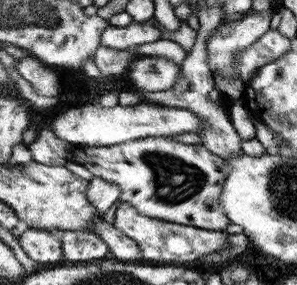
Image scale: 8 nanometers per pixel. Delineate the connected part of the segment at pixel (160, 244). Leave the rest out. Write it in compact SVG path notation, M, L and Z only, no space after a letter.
M123 202L119 206L115 220L119 229L130 238L137 240L146 263L157 262L157 264L185 267L188 263L202 261L205 256L213 252L224 250L227 245L228 234L226 232L175 224L145 216L145 213L142 213L138 207L128 202Z

